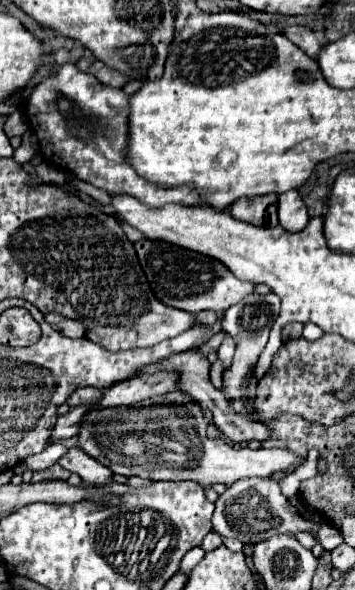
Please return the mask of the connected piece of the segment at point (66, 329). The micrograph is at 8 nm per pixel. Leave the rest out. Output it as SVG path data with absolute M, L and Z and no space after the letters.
M46 314L44 320L68 338L84 338L84 326L80 322L74 322L70 318L62 318L60 314Z

